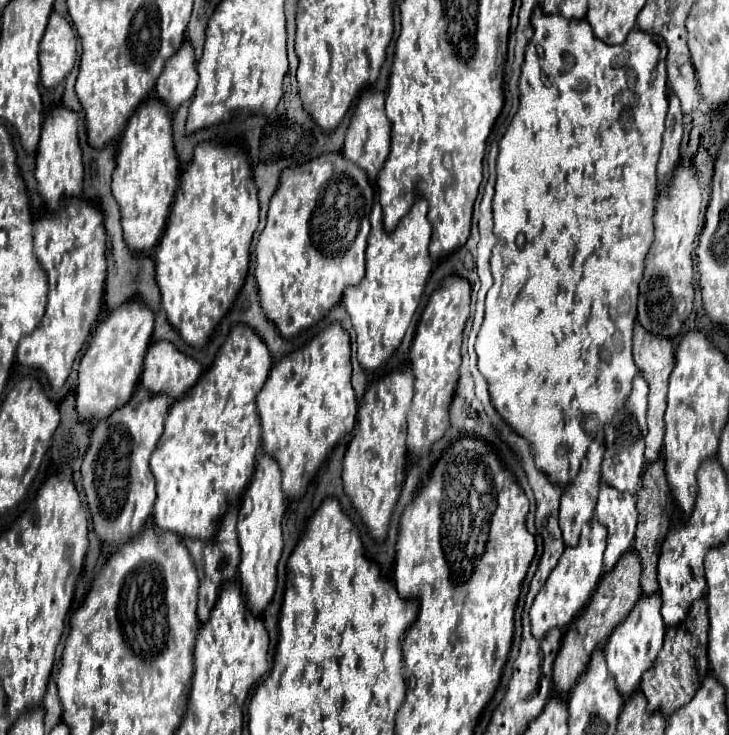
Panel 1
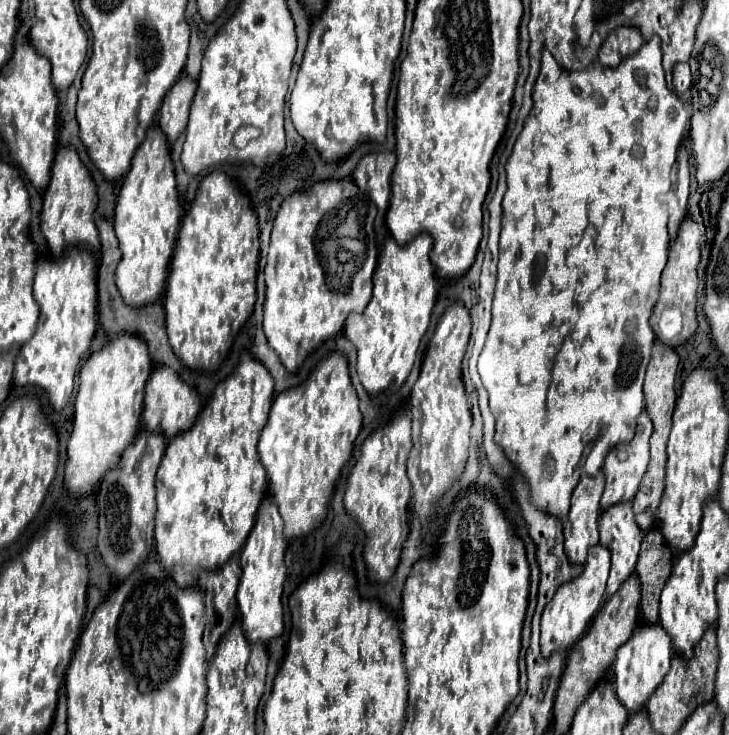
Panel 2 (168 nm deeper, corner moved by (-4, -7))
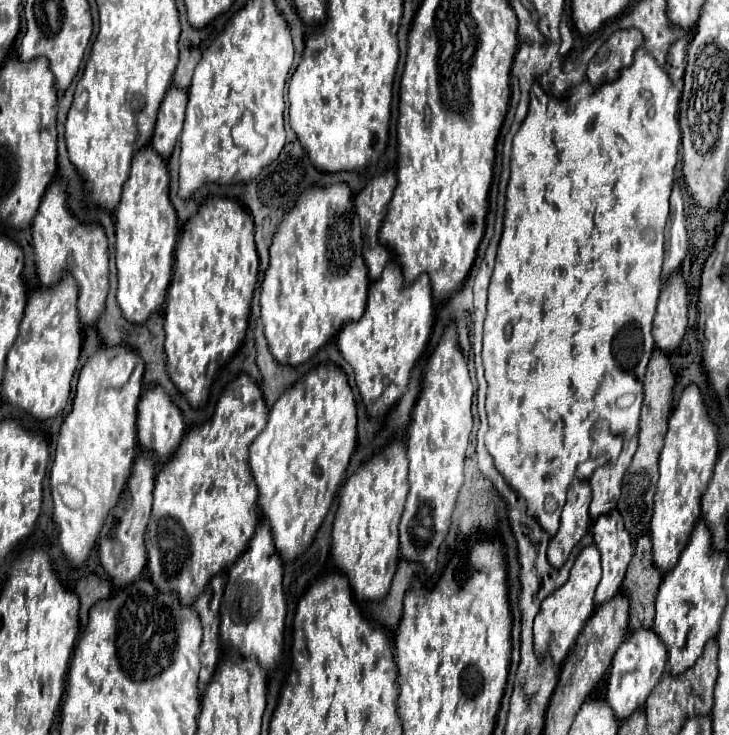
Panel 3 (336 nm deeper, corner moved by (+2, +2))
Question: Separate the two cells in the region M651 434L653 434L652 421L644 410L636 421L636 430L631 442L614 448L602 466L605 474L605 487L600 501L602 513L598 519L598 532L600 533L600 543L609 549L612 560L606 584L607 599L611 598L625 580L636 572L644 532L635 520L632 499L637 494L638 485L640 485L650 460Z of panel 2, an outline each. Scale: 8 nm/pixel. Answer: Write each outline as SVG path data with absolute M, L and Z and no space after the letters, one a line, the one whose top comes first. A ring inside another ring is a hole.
M646 410L640 413L636 421L636 430L629 444L614 448L602 466L605 474L605 487L600 501L601 510L608 509L621 501L632 501L637 494L638 485L643 478L650 460L650 437L653 434L652 421Z
M621 501L608 509L602 510L598 519L598 532L600 533L600 543L610 551L612 564L609 570L608 581L606 584L606 598L611 598L612 595L620 589L628 577L636 572L636 564L638 556L640 556L640 545L643 540L644 532L633 514L632 501Z

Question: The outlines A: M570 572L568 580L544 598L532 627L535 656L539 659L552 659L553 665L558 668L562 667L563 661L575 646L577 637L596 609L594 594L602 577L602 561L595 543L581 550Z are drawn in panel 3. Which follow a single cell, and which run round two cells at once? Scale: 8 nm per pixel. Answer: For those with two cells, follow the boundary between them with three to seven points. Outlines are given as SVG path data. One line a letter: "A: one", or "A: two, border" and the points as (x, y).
A: one

